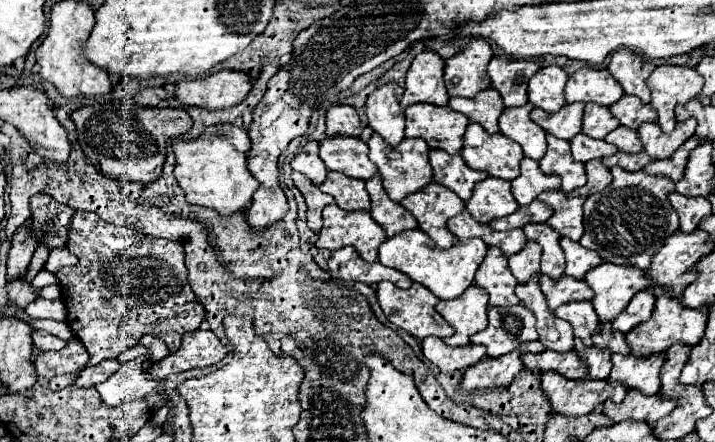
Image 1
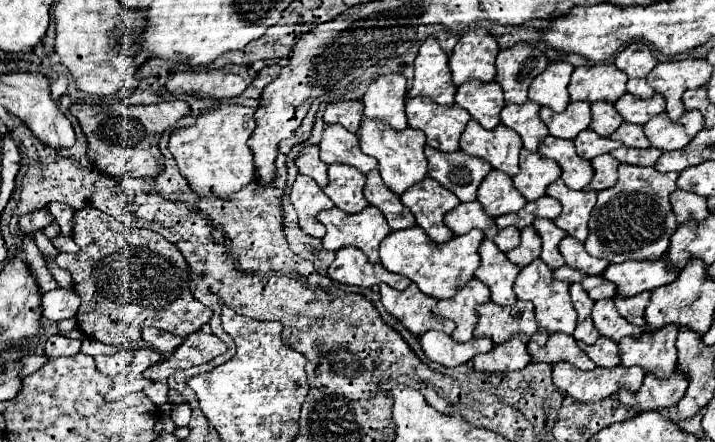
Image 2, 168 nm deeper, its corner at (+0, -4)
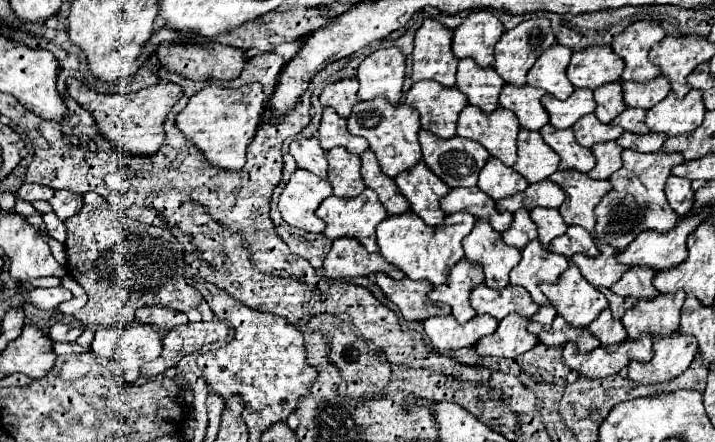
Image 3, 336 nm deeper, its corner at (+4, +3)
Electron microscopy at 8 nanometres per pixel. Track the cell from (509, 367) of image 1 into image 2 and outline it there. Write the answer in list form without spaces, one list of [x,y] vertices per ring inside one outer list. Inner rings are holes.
[[[515,332],[507,342],[493,346],[487,354],[477,354],[473,358],[475,370],[483,372],[499,372],[499,370],[521,370],[531,362],[531,356],[527,352],[529,336]]]

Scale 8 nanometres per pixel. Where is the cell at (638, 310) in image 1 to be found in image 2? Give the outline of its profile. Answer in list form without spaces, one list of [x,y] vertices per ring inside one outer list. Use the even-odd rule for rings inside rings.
[[[641,292],[641,294],[629,296],[629,298],[617,296],[613,300],[615,300],[617,310],[625,316],[625,320],[629,320],[637,326],[645,326],[645,308],[649,304],[649,296],[651,296],[651,292]]]

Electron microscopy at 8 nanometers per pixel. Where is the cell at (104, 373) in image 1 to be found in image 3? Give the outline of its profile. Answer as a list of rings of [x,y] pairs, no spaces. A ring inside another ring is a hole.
[[[107,327],[107,329],[97,329],[95,331],[95,339],[91,343],[91,351],[99,357],[105,359],[113,359],[115,355],[115,347],[117,347],[117,339],[121,337],[123,329],[119,327]]]

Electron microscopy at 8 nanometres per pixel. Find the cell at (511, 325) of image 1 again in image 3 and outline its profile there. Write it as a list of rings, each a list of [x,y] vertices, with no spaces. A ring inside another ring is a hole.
[[[477,285],[471,293],[471,307],[477,315],[491,315],[497,321],[511,313],[531,317],[539,311],[539,305],[533,303],[531,295],[523,287],[507,285],[503,291],[489,289],[487,285]]]

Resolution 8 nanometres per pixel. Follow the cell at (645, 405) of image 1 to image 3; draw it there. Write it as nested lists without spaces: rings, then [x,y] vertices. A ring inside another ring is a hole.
[[[675,333],[667,339],[653,339],[653,359],[649,363],[629,363],[627,367],[627,379],[637,383],[637,385],[655,385],[655,383],[665,383],[671,381],[675,377],[679,377],[693,361],[693,357],[697,355],[697,341],[691,335],[681,335]]]

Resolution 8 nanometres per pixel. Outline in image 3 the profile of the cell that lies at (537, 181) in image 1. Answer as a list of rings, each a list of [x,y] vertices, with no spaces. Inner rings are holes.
[[[521,129],[517,137],[517,163],[513,169],[523,175],[529,183],[545,181],[551,173],[557,171],[559,159],[557,153],[543,143],[537,131]]]

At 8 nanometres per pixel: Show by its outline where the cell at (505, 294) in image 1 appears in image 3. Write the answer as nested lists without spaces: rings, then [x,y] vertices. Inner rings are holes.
[[[479,219],[473,231],[463,239],[465,257],[479,263],[485,271],[485,285],[491,289],[505,289],[509,285],[509,271],[519,263],[521,251],[507,247],[489,223]]]

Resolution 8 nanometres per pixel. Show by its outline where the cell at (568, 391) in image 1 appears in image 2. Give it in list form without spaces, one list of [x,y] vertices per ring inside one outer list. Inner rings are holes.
[[[557,362],[553,366],[553,384],[565,396],[569,396],[569,398],[573,398],[577,402],[597,402],[601,398],[607,398],[607,396],[615,394],[623,386],[627,386],[627,390],[635,392],[635,390],[639,390],[643,378],[645,378],[645,370],[641,366],[629,366],[629,368],[625,368],[625,366],[619,364],[619,366],[611,368],[611,370],[607,370],[607,368],[595,368],[591,372],[581,372],[575,366],[571,366],[569,362]]]

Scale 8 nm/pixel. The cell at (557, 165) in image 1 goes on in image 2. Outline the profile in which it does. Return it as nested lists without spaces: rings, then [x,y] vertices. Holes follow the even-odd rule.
[[[547,136],[539,144],[539,154],[555,160],[561,166],[563,170],[561,180],[571,190],[583,190],[593,178],[591,162],[577,154],[573,140],[559,140],[559,138]]]

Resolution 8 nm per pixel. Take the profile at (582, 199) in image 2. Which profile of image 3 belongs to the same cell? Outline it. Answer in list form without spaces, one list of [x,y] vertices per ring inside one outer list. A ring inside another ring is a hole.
[[[555,171],[553,175],[549,175],[549,179],[565,191],[565,201],[559,207],[559,213],[565,219],[565,223],[593,231],[593,207],[611,189],[609,181],[591,179],[579,171]]]

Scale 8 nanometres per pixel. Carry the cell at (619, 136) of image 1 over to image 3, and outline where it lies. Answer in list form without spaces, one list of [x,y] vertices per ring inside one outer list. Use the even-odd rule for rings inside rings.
[[[627,107],[615,121],[613,125],[623,127],[629,133],[637,133],[637,135],[645,135],[649,129],[645,127],[645,111],[643,109],[633,109]]]

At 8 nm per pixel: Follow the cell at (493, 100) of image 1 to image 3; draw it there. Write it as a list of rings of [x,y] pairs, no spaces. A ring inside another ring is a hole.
[[[461,59],[457,69],[457,89],[463,91],[471,105],[483,113],[495,111],[505,81],[493,67],[479,67],[473,59]]]

